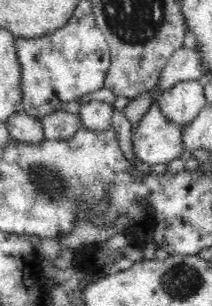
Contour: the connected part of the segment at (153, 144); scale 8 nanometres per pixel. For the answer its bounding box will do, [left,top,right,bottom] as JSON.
[132,103,186,166]

